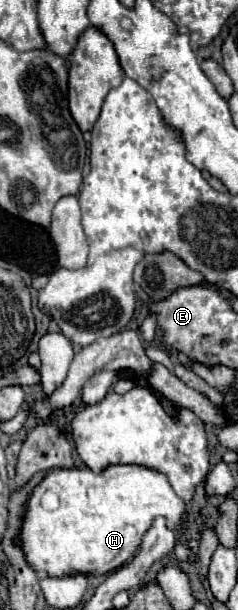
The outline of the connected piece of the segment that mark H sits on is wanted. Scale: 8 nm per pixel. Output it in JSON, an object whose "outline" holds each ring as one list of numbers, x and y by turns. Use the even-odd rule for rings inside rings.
{"outline":[[113,464,103,468,99,474,89,468,55,468,33,490,23,520,21,544,27,562,35,572,45,572,49,576,107,574,133,558,143,542,143,534,151,528,157,516,167,518,167,526,177,532,185,528,189,516,189,504,171,490,167,476,159,470,137,464]]}

